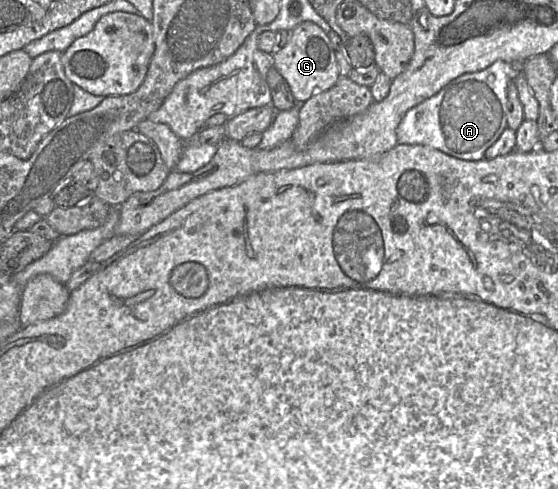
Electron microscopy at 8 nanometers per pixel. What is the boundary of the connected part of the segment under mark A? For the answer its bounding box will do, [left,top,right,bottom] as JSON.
[396,60,523,161]

